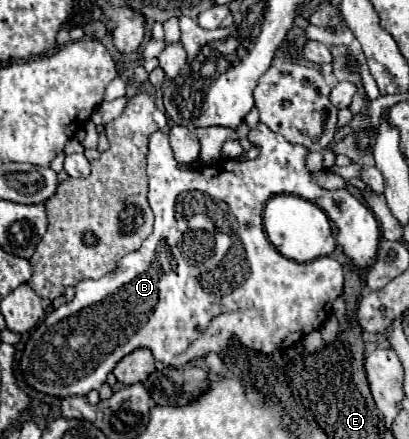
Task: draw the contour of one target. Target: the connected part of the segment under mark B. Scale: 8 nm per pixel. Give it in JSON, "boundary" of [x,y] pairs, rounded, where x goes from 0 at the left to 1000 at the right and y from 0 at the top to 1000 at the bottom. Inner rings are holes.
{"boundary":[[[643,280],[609,303],[609,321],[633,339],[638,353],[623,367],[535,362],[526,376],[467,385],[443,380],[423,362],[413,308],[403,298],[384,298],[364,312],[359,403],[364,467],[379,485],[374,531],[335,572],[306,581],[276,622],[262,622],[237,640],[193,640],[183,649],[183,681],[125,708],[90,740],[90,749],[71,763],[46,818],[51,859],[71,882],[130,904],[203,904],[218,891],[242,886],[276,836],[330,795],[364,795],[379,822],[408,836],[443,836],[457,822],[501,809],[482,804],[501,800],[496,790],[482,790],[482,772],[496,768],[511,736],[531,718],[560,718],[565,763],[579,768],[594,790],[643,809],[667,809],[687,795],[687,786],[721,786],[804,727],[814,686],[839,667],[839,604],[814,585],[780,585],[751,599],[726,599],[692,585],[648,535],[638,494],[648,462],[682,440],[731,444],[775,462],[829,522],[839,572],[868,604],[907,604],[917,595],[927,558],[922,499],[912,481],[878,462],[848,431],[790,435],[780,421],[770,421],[746,380],[746,335],[702,326]]]}

